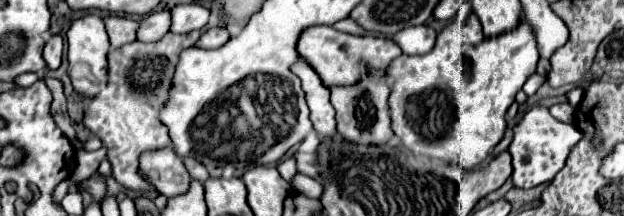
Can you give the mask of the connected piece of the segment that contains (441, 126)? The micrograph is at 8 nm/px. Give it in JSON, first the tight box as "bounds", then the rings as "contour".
{"bounds":[390,18,538,170],"contour":[[[524,18],[512,32],[486,38],[478,46],[446,42],[444,28],[432,52],[424,56],[402,54],[390,64],[392,130],[412,154],[472,170],[504,138],[506,110],[528,76],[536,74],[536,66],[538,50]]]}

